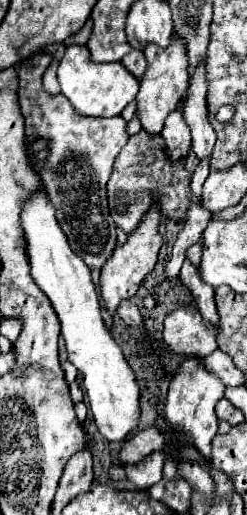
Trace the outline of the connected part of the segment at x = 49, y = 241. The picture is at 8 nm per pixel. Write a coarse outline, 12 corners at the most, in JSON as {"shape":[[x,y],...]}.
{"shape":[[42,187],[22,209],[32,277],[58,313],[96,427],[122,443],[140,387],[90,269]]}

